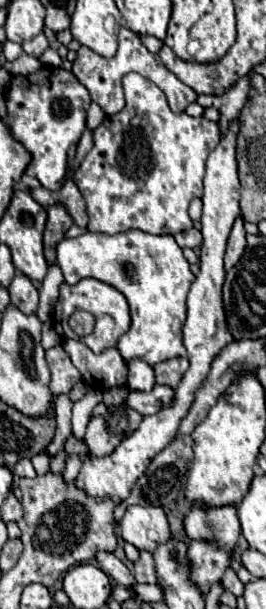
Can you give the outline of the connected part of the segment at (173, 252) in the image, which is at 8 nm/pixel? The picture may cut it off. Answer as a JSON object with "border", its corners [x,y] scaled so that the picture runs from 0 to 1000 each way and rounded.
{"border":[[[477,378],[425,388],[320,381],[214,401],[214,430],[252,466],[282,466],[312,456],[365,456],[417,466],[477,489],[492,539],[440,565],[470,591],[538,588],[583,601],[590,594],[695,585],[680,539],[703,519],[703,479],[733,453],[650,388],[583,388],[530,378]]]}

